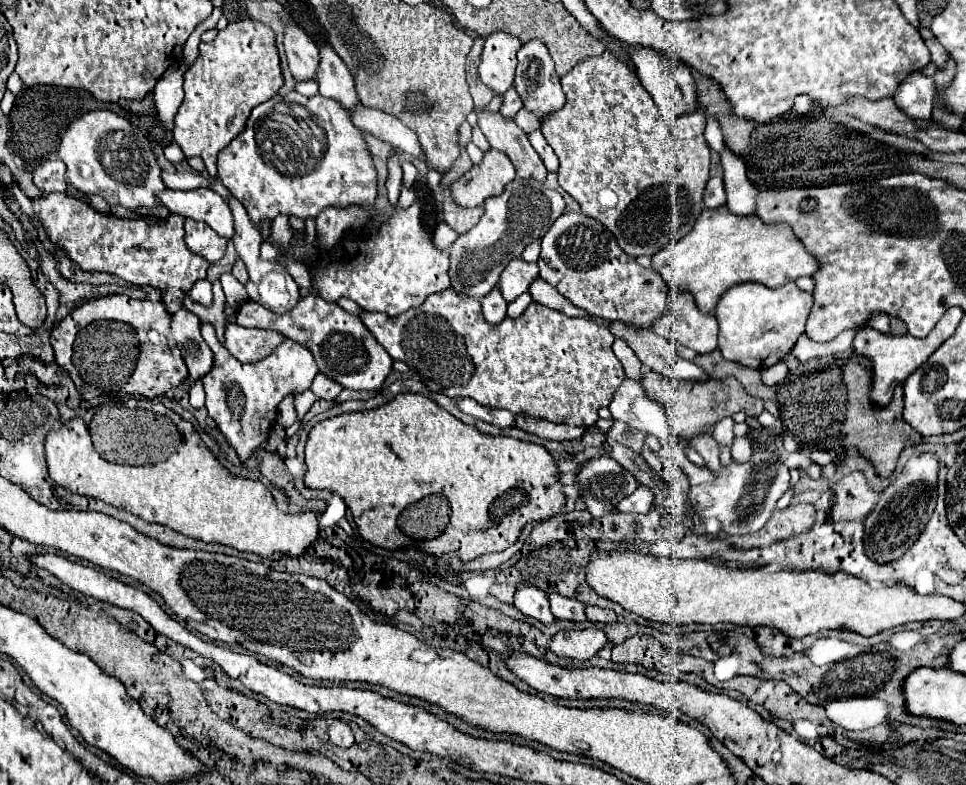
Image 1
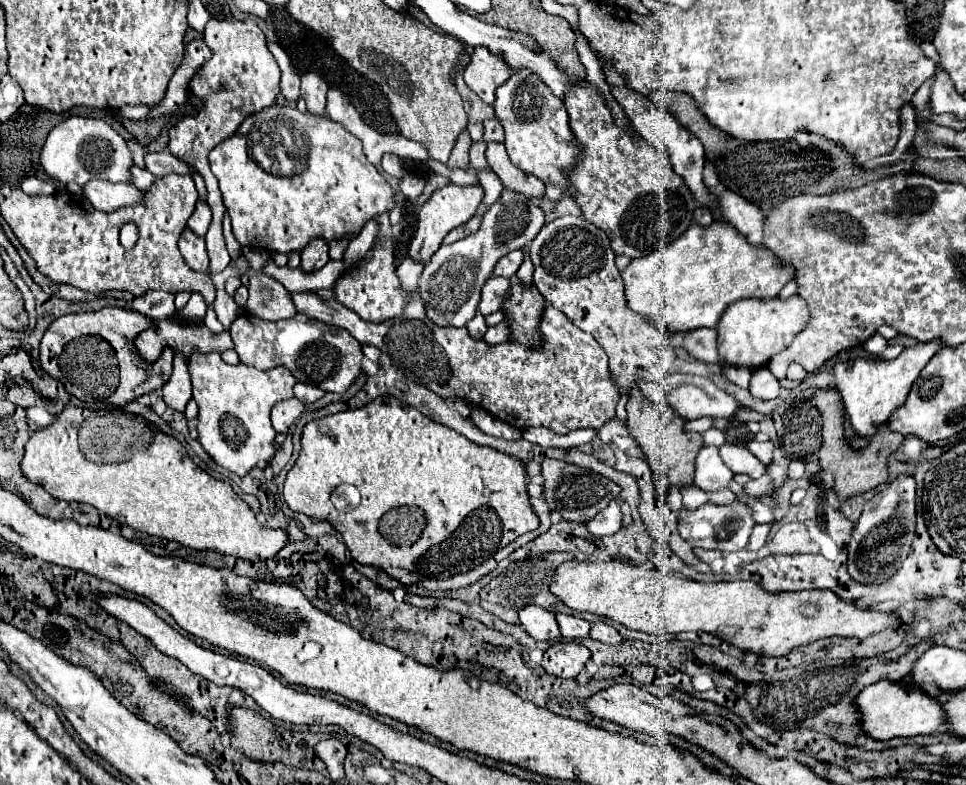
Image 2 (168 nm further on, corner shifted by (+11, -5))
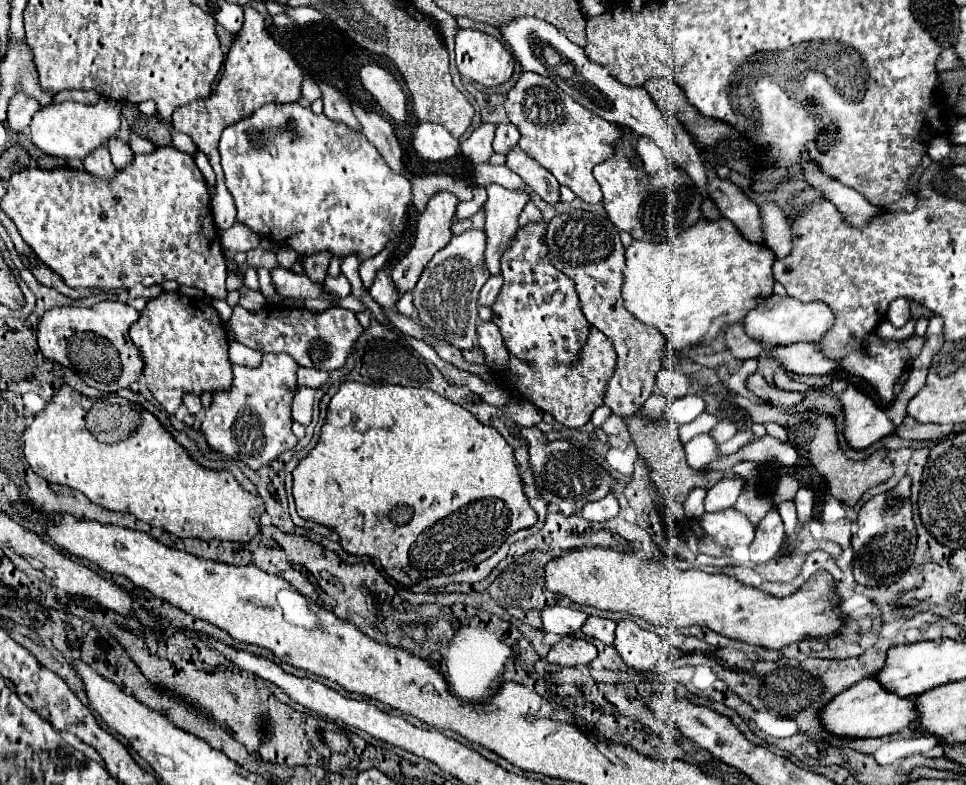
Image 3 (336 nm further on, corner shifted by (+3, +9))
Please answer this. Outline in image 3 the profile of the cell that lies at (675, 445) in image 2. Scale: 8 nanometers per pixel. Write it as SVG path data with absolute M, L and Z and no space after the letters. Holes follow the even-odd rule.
M628 416L624 418L626 426L628 426L628 432L630 432L630 438L636 446L636 452L638 456L644 460L646 468L648 468L648 478L652 480L658 496L666 502L684 502L690 494L690 490L694 488L712 488L718 480L722 480L724 477L729 477L726 472L700 472L700 470L692 470L688 464L686 464L686 456L682 452L682 442L678 438L678 428L674 426L658 426L654 424L652 420L648 418L642 418L642 416Z

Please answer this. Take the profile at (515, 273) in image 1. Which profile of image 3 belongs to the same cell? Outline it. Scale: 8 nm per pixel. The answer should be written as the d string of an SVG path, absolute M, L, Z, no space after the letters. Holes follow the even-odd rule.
M490 276L488 282L480 290L478 304L480 306L492 306L494 300L496 300L496 296L498 296L498 292L500 292L500 288L502 288L502 278L500 276Z

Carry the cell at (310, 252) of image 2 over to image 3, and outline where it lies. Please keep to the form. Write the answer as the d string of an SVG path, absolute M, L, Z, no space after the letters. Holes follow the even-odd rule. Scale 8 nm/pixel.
M320 252L318 256L308 256L308 258L302 258L304 274L306 274L312 282L322 284L322 282L324 282L324 278L326 278L328 262L330 262L330 256L326 256L326 252Z

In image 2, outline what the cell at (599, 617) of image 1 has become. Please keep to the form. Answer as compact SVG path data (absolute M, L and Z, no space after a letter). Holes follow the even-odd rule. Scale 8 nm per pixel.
M594 622L590 628L590 638L606 642L606 644L620 644L624 638L618 634L618 630L614 630L612 626L608 626L606 622Z

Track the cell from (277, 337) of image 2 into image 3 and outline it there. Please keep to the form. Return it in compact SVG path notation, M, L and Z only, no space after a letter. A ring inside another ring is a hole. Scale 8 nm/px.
M282 304L264 306L260 312L250 312L242 306L234 306L232 316L228 320L228 328L234 334L236 342L252 350L258 350L262 354L286 352L300 366L310 366L318 370L342 368L354 348L354 342L364 330L356 320L356 314L344 308L330 308L322 314L316 314L310 310L286 308Z

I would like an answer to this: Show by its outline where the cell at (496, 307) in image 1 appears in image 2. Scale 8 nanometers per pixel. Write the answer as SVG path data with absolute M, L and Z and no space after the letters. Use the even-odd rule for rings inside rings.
M480 312L466 324L466 328L468 328L468 332L472 334L472 338L482 338L482 336L486 334L486 330L488 330L486 320L484 320L484 316L482 316Z

